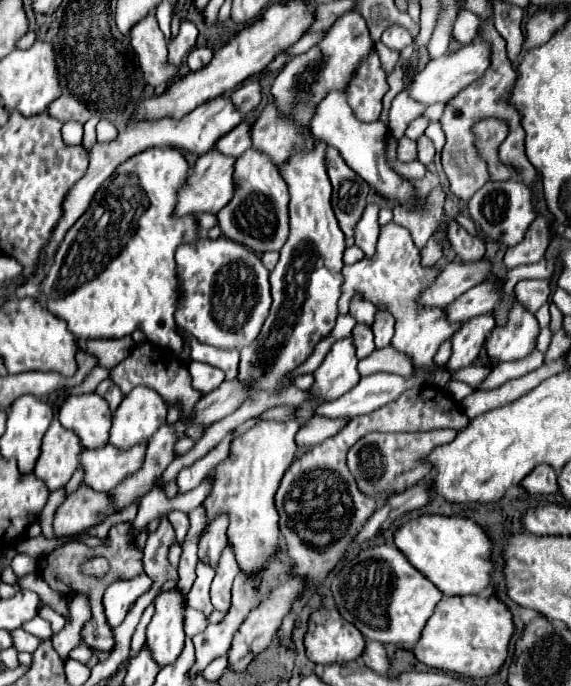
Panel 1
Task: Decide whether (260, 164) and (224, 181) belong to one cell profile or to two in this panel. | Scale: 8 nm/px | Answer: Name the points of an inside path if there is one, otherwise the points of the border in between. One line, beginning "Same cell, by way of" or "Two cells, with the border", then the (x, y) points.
Two cells, with the border (217, 214), (234, 198), (234, 191), (236, 190), (234, 169), (237, 158)

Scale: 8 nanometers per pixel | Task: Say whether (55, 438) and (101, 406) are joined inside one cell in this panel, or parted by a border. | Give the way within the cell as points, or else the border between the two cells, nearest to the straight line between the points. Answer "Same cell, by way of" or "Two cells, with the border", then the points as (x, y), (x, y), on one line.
Two cells, with the border (56, 417), (58, 418), (58, 421), (62, 424), (62, 427), (70, 429), (70, 431), (74, 431), (74, 433), (78, 435), (83, 449)

